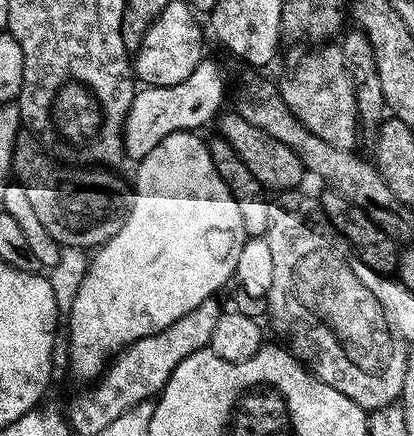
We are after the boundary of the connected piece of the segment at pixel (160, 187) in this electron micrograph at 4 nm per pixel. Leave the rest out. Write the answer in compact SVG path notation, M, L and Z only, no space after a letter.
M195 131L170 134L162 138L162 142L158 142L158 146L154 146L154 150L150 150L150 154L146 154L146 158L135 165L136 188L134 184L134 195L130 200L128 216L121 223L118 234L114 234L114 238L110 238L91 253L92 261L88 264L88 273L81 278L80 285L77 286L76 293L72 296L72 309L68 312L68 364L72 367L73 374L80 380L86 379L87 376L99 377L113 354L123 352L135 340L141 340L154 335L155 332L166 330L174 322L178 322L178 318L190 314L190 310L194 310L202 302L215 297L216 291L236 275L238 254L242 254L242 246L246 239L242 226L242 210L238 201L232 197L232 192L226 186L226 182L218 178L218 170L214 170L208 144L200 141L196 136L199 135Z

